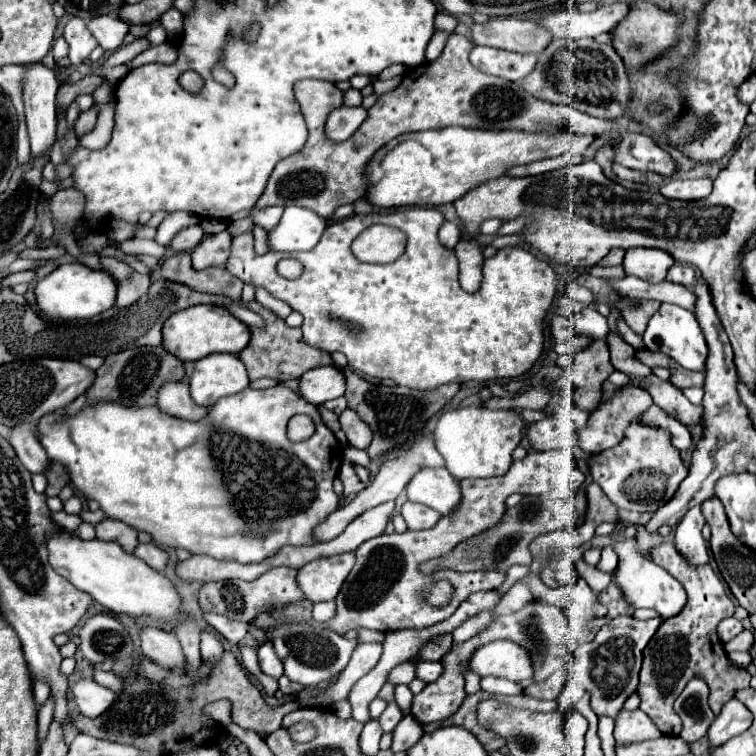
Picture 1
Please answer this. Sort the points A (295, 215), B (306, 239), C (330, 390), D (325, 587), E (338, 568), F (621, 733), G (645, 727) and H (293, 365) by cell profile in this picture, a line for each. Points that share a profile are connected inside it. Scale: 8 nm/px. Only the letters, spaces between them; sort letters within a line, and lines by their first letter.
A B
C
D E
F G
H

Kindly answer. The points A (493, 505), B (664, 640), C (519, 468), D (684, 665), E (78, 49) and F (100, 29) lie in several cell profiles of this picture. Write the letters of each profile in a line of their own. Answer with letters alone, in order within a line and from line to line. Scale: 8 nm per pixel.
A C
B D
E
F

